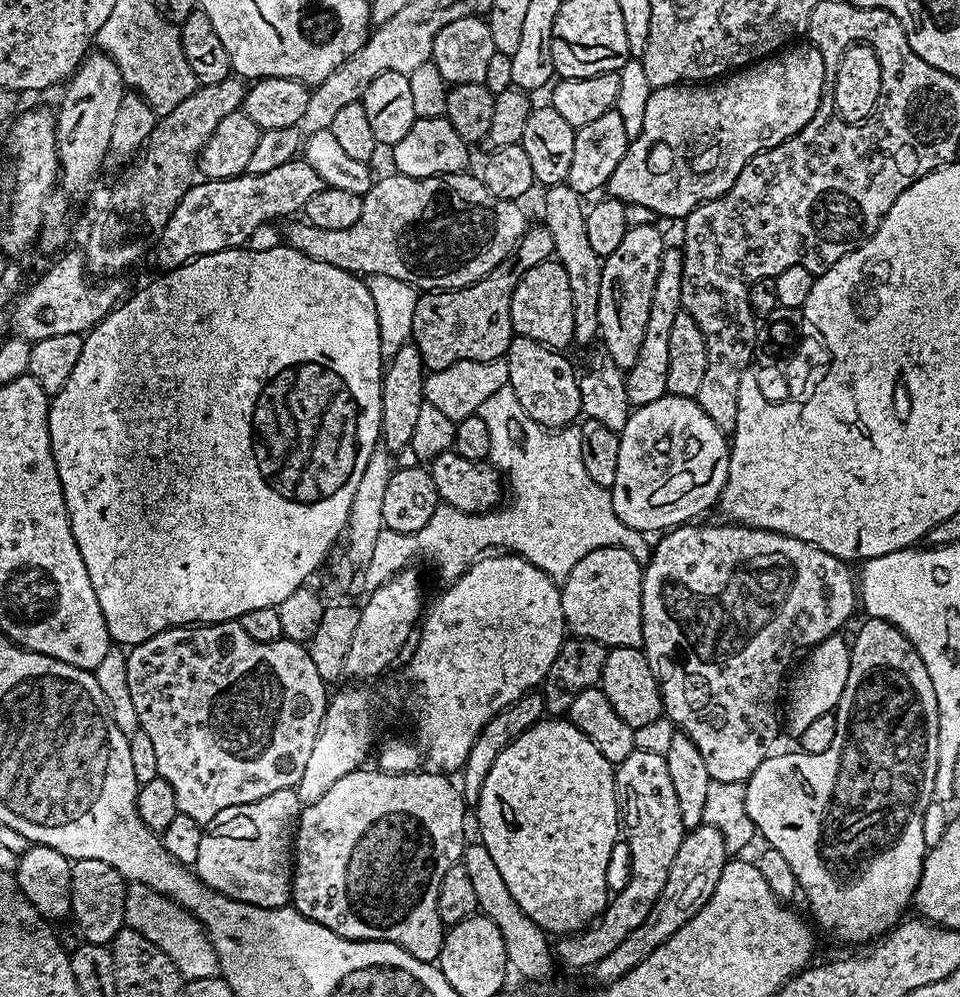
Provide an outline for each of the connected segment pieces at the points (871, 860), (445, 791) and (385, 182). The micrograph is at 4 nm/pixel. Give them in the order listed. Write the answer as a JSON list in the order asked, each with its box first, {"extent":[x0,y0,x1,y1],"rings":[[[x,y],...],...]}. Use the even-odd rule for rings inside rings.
[{"extent":[746,618,938,946],"rings":[[[875,618],[865,621],[856,632],[856,641],[853,639],[850,644],[850,674],[846,678],[846,690],[842,690],[842,698],[834,709],[836,729],[830,747],[813,752],[769,755],[746,781],[746,814],[750,814],[750,818],[756,824],[757,833],[767,842],[768,847],[778,850],[778,854],[782,854],[782,858],[786,858],[786,862],[790,864],[796,887],[802,893],[802,900],[804,896],[809,910],[812,911],[811,919],[814,924],[816,919],[815,927],[820,927],[826,935],[833,936],[840,944],[862,944],[858,946],[879,941],[885,933],[901,923],[905,915],[903,912],[913,903],[916,887],[920,885],[920,875],[924,869],[924,858],[928,855],[930,847],[924,837],[924,815],[934,801],[934,778],[938,774],[938,698],[934,694],[934,682],[930,682],[930,674],[918,650],[895,626]]]},{"extent":[292,770,466,964],"rings":[[[357,770],[338,778],[318,802],[303,805],[300,814],[300,823],[296,826],[296,839],[294,841],[294,863],[292,865],[292,899],[297,912],[307,920],[318,922],[326,926],[326,930],[334,930],[347,940],[385,940],[391,944],[397,944],[402,950],[414,954],[422,962],[431,964],[439,961],[440,951],[444,945],[444,933],[446,925],[438,914],[438,890],[442,878],[446,878],[446,870],[450,870],[452,864],[461,863],[466,839],[464,840],[464,811],[466,805],[461,789],[451,784],[447,775],[435,770],[417,770],[415,772],[364,772]]]},{"extent":[286,171,526,290],"rings":[[[467,171],[450,172],[447,176],[427,176],[421,180],[415,180],[409,176],[399,174],[391,174],[392,176],[384,176],[373,183],[371,190],[362,197],[364,205],[362,206],[362,214],[358,218],[358,222],[354,222],[354,226],[348,226],[346,230],[322,230],[322,226],[314,226],[307,222],[299,222],[300,224],[292,224],[288,228],[288,236],[286,232],[287,247],[297,248],[302,254],[306,254],[310,258],[314,258],[318,262],[326,262],[330,266],[338,266],[343,272],[353,274],[363,274],[369,276],[389,276],[390,278],[398,278],[402,282],[411,284],[417,290],[451,290],[454,288],[464,288],[468,284],[478,282],[486,274],[490,274],[490,270],[497,268],[512,253],[518,241],[522,239],[526,231],[526,223],[524,224],[524,212],[520,209],[521,205],[515,200],[503,200],[502,198],[494,198],[494,194],[490,194],[486,190],[483,179],[479,175],[468,176]]]}]

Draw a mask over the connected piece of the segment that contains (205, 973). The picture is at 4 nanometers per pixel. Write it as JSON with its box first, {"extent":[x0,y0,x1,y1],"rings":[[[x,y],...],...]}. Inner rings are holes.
{"extent":[124,883,220,981],"rings":[[[129,883],[124,893],[124,919],[127,927],[150,938],[150,942],[158,945],[171,958],[185,981],[210,978],[220,972],[220,959],[216,957],[216,951],[203,924],[175,900],[169,900],[167,896],[144,884]]]}

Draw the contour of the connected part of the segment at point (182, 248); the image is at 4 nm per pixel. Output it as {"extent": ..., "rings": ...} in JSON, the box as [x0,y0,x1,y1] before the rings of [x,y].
{"extent":[152,158,326,270],"rings":[[[297,158],[278,166],[278,170],[266,170],[266,174],[254,174],[235,176],[225,180],[201,179],[201,184],[193,183],[188,192],[177,205],[174,206],[168,221],[159,229],[160,241],[152,252],[152,260],[160,267],[160,270],[171,270],[189,264],[197,256],[214,254],[227,248],[244,248],[247,240],[263,226],[267,220],[276,220],[279,216],[292,216],[299,213],[326,185],[322,178],[318,178],[314,166],[310,166],[307,160]]]}

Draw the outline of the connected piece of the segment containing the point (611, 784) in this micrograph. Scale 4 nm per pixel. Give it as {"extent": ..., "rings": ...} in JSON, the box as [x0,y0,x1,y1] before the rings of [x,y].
{"extent":[474,718,622,938],"rings":[[[545,718],[533,728],[527,728],[520,733],[512,743],[498,754],[494,766],[490,766],[490,774],[486,774],[486,782],[480,791],[480,800],[474,806],[476,820],[480,823],[479,843],[490,850],[490,858],[494,858],[494,866],[498,866],[498,874],[506,882],[510,894],[514,894],[514,902],[522,906],[522,910],[538,927],[543,928],[545,933],[563,938],[569,934],[579,934],[585,928],[596,923],[608,906],[610,891],[608,892],[608,867],[612,864],[612,851],[616,848],[616,839],[622,836],[622,804],[616,794],[616,773],[614,766],[602,754],[598,754],[598,746],[586,738],[574,725],[564,718]]]}

